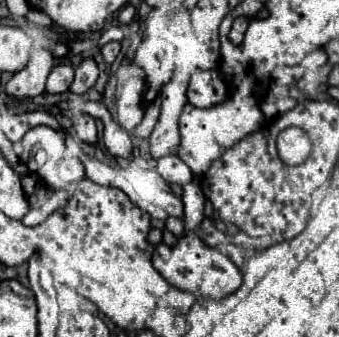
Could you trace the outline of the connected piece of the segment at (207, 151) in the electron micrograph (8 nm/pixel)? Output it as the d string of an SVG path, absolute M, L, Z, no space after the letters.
M227 99L225 103L209 107L209 109L197 109L187 103L181 113L181 119L179 119L181 147L179 147L177 155L189 165L189 169L193 171L195 177L203 177L207 173L209 165L217 157L221 157L221 153L231 149L243 137L257 131L263 121L265 121L265 117L257 105L253 105L253 107L235 105L235 99L233 99L233 105L229 105L229 99Z

